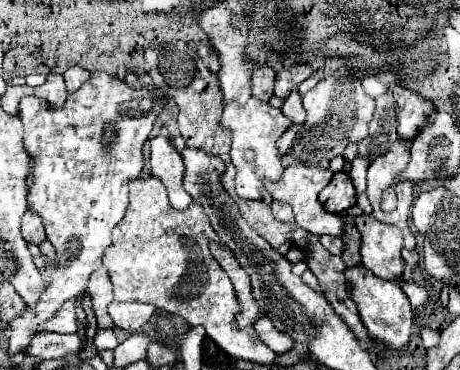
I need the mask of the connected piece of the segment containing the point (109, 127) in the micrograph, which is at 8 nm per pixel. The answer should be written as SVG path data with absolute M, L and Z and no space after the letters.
M92 72L88 82L70 94L64 108L58 110L48 108L46 100L42 98L30 96L20 100L18 118L24 124L22 144L34 162L34 184L28 192L28 206L42 218L46 238L56 250L58 266L56 276L48 278L44 294L40 296L40 302L34 306L34 310L44 312L44 316L54 316L56 308L68 300L74 300L82 290L86 290L90 274L102 264L102 254L112 244L112 230L124 218L124 210L128 206L126 182L140 176L144 168L142 146L148 140L150 130L162 110L164 102L156 90L152 92L146 88L130 88L124 80L110 76L108 72Z

